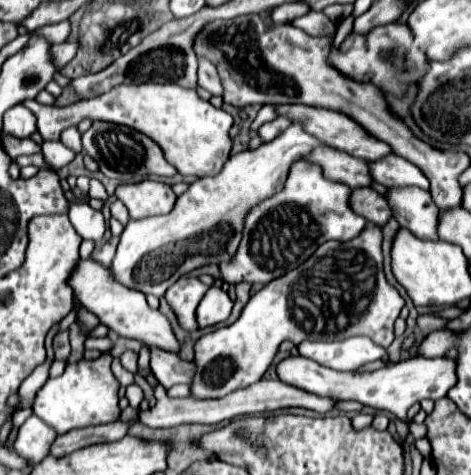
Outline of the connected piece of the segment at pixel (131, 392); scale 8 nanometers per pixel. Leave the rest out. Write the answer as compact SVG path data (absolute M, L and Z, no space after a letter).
M130 385L130 387L126 389L126 399L130 401L130 407L132 407L132 409L138 409L138 407L140 407L140 401L144 399L144 394L140 391L140 387Z

